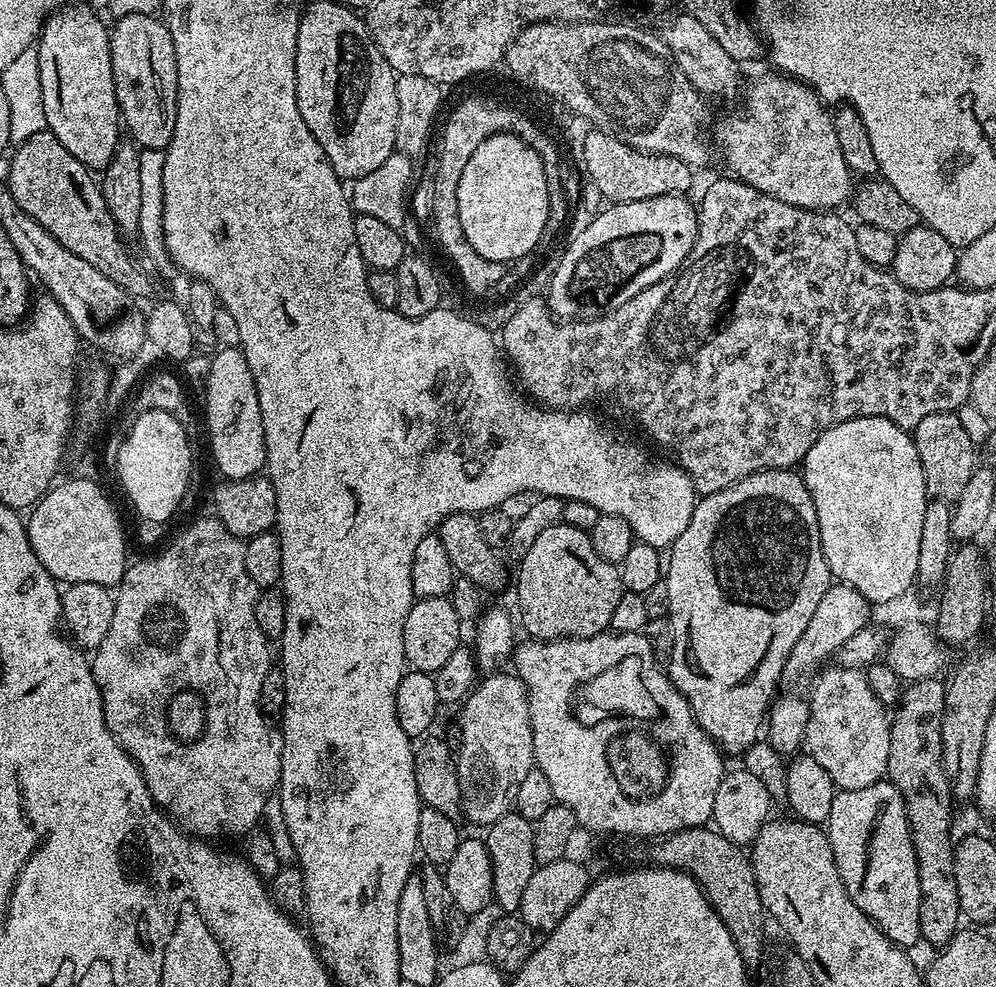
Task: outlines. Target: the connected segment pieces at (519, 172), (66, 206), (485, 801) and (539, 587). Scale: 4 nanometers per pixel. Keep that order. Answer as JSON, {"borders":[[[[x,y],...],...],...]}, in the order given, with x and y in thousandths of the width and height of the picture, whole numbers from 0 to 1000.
{"borders":[[[[497,134],[488,140],[488,144],[476,152],[472,164],[468,164],[468,172],[464,172],[464,180],[460,184],[460,225],[464,225],[468,245],[472,245],[484,261],[509,268],[526,258],[537,256],[548,229],[550,210],[550,185],[544,160],[540,160],[537,152],[514,134]]],[[[47,132],[34,136],[34,140],[19,146],[15,153],[6,179],[10,197],[14,197],[14,205],[18,205],[18,209],[22,209],[22,213],[26,213],[26,217],[30,217],[30,221],[34,221],[34,225],[43,229],[55,243],[62,245],[70,257],[78,257],[78,261],[86,261],[90,270],[98,270],[106,282],[110,282],[130,300],[140,302],[151,299],[153,284],[147,277],[141,276],[140,270],[124,256],[122,236],[116,232],[114,221],[109,217],[100,196],[99,185],[95,181],[92,183],[93,175],[88,169],[78,164],[78,160],[74,160],[74,156],[70,156],[70,152],[58,144],[56,137]]],[[[513,680],[487,684],[465,710],[462,721],[462,759],[457,759],[462,818],[465,830],[489,837],[515,822],[520,796],[536,776],[534,737],[528,695]]],[[[565,529],[549,533],[544,541],[537,546],[536,551],[532,557],[528,558],[528,563],[522,567],[520,574],[516,580],[516,588],[518,584],[518,612],[522,615],[522,628],[520,624],[521,635],[527,636],[531,641],[529,642],[536,648],[571,648],[572,646],[588,646],[589,644],[598,644],[601,640],[607,639],[613,633],[616,626],[616,614],[620,614],[620,606],[623,602],[622,595],[622,578],[619,572],[608,569],[599,561],[594,552],[594,544],[591,540],[580,537],[576,533],[567,531]]]]}

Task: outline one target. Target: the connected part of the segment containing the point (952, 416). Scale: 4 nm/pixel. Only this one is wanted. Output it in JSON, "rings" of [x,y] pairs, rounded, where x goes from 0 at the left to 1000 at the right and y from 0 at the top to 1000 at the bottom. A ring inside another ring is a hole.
{"rings":[[[943,417],[942,419],[934,419],[931,424],[926,424],[926,428],[922,428],[920,434],[915,435],[914,441],[917,448],[920,450],[920,455],[922,456],[922,468],[926,468],[926,484],[930,488],[930,496],[932,497],[933,504],[938,507],[950,507],[953,509],[958,509],[966,501],[966,495],[969,494],[970,488],[974,488],[978,477],[978,469],[976,470],[976,465],[979,464],[981,455],[978,453],[977,448],[974,446],[972,440],[970,440],[969,433],[963,428],[963,424],[960,417]]]}

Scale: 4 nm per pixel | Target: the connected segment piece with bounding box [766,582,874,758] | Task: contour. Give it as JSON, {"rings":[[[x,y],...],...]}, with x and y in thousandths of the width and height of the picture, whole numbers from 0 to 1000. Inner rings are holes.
{"rings":[[[836,591],[829,602],[825,602],[825,610],[821,610],[809,638],[805,638],[801,650],[797,650],[797,659],[793,659],[789,675],[785,675],[781,700],[769,722],[770,753],[784,766],[795,768],[804,761],[813,727],[813,698],[828,672],[826,669],[842,662],[844,655],[856,642],[861,642],[861,638],[872,635],[876,619],[878,616],[873,609],[851,592]]]}

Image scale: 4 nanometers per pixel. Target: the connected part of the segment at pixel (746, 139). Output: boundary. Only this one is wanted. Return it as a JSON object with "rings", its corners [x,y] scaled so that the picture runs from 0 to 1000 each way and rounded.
{"rings":[[[774,76],[763,77],[752,87],[744,113],[727,118],[719,126],[717,146],[727,153],[731,170],[735,173],[732,175],[745,185],[757,188],[757,193],[773,197],[773,201],[781,201],[781,205],[793,205],[793,209],[839,213],[842,207],[850,208],[857,195],[857,178],[851,171],[849,161],[845,160],[835,123],[836,114],[831,111],[827,113],[828,106],[817,89],[794,77]]]}

